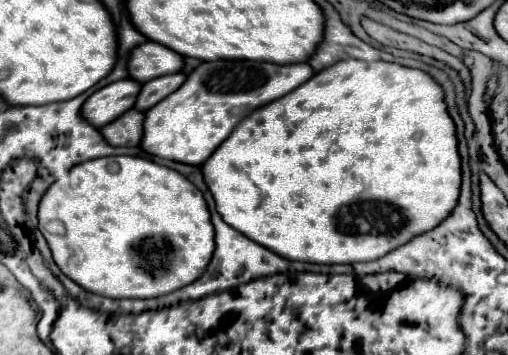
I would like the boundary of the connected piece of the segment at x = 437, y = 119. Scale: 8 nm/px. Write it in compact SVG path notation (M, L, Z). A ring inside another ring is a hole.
M356 60L336 62L334 66L314 74L292 94L280 98L280 102L272 102L272 106L256 110L256 114L252 114L248 122L240 122L240 130L236 130L236 134L232 134L232 138L228 138L228 142L224 142L224 146L220 146L216 154L212 154L212 158L208 158L208 162L202 166L202 172L208 188L214 194L216 210L222 214L224 222L228 222L232 228L252 238L254 242L260 242L260 246L288 260L314 264L354 264L382 258L384 254L404 246L412 238L440 226L456 208L462 186L462 160L458 154L456 124L448 114L442 88L422 70L390 62L372 62L364 66L364 62Z

